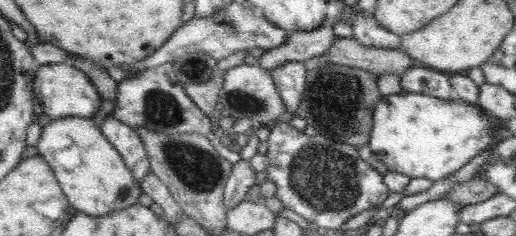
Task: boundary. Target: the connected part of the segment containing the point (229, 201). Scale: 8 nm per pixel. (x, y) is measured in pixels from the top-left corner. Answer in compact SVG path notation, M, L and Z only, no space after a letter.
M241 159L239 163L231 165L231 173L225 183L224 198L225 209L233 209L239 205L249 188L256 183L256 174L252 169L252 163L247 159Z

